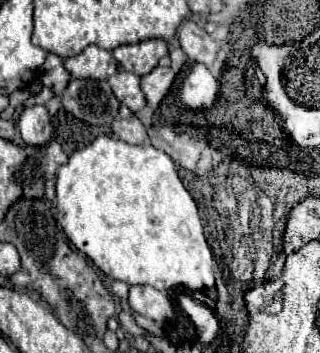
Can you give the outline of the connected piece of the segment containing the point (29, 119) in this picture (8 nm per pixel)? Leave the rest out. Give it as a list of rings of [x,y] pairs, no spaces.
[[[44,105],[24,107],[18,119],[18,129],[22,135],[22,141],[28,145],[44,145],[52,135],[52,121]]]

